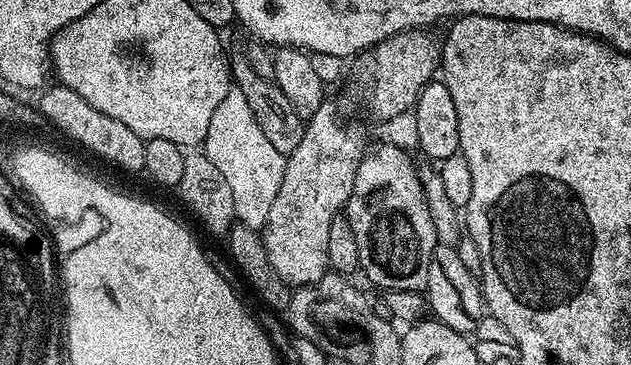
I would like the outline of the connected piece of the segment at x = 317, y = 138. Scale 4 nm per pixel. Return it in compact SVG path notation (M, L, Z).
M326 100L319 108L319 112L315 112L315 116L306 121L303 140L299 140L299 148L295 148L295 152L287 155L283 184L279 184L279 192L271 204L271 216L267 216L263 237L267 256L271 264L275 264L275 272L279 272L279 276L283 276L283 280L288 282L290 287L311 284L322 278L330 269L327 239L331 233L331 220L344 211L355 182L355 172L366 149L364 132L357 126L348 126L337 115L337 106L333 100Z

